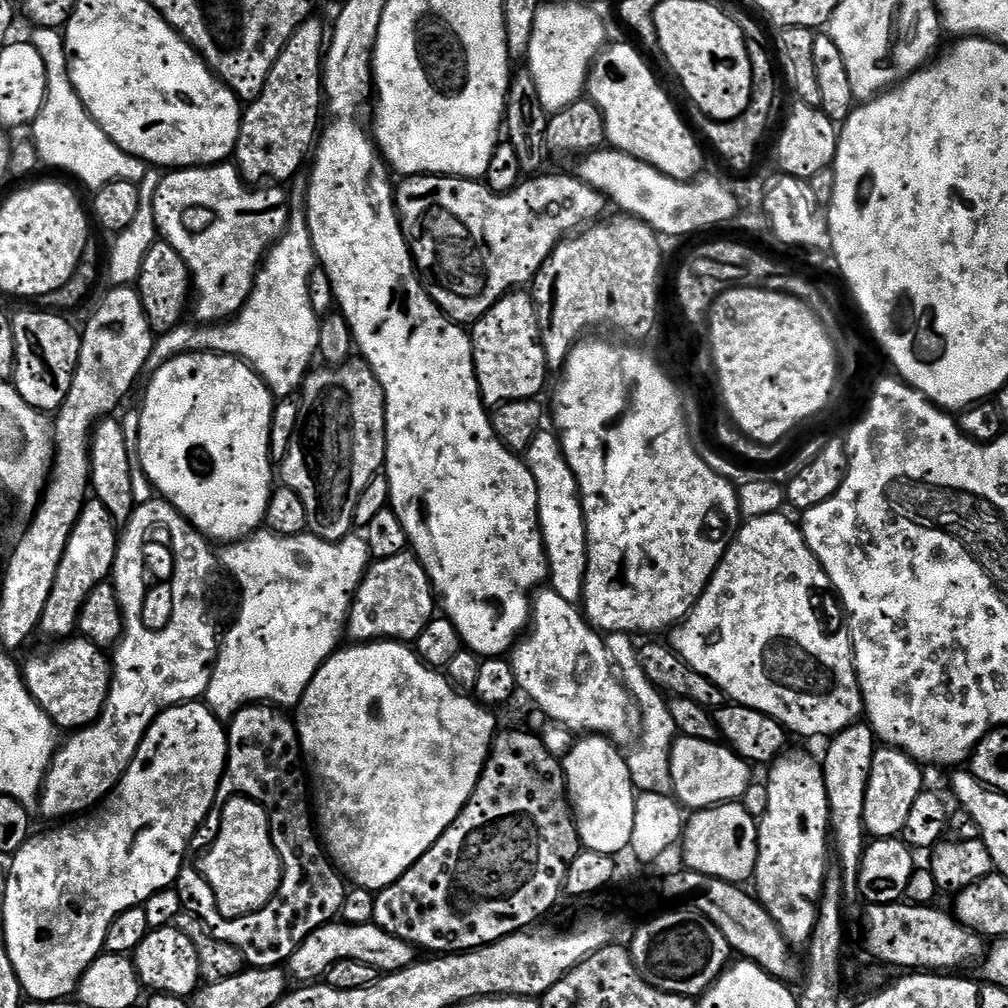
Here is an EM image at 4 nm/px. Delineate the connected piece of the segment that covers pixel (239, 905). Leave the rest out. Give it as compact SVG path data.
M244 796L224 803L219 832L201 860L200 869L214 890L216 908L231 920L264 908L281 885L283 868L272 840L270 816L265 807Z

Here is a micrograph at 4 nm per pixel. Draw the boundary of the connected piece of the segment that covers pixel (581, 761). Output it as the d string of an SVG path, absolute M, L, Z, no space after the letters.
M588 734L577 740L580 741L562 756L562 763L581 845L598 850L598 854L619 857L620 852L629 851L638 795L632 784L628 761L625 753L605 736Z

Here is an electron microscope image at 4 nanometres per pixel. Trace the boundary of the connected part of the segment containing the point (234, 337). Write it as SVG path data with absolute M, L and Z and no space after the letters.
M293 211L284 235L264 257L256 274L256 284L241 312L227 323L197 326L182 322L168 332L159 333L152 346L148 368L161 368L175 356L187 352L218 352L247 362L266 381L273 397L295 397L313 367L312 356L314 360L318 353L321 317L310 302L310 274L317 266L314 242L308 233L308 217L303 211Z

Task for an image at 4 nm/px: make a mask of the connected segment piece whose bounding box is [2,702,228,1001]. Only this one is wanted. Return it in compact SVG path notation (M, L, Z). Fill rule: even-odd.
M193 702L174 706L162 713L152 723L150 730L146 730L146 734L126 770L126 774L117 779L115 790L102 801L98 810L85 815L83 818L76 818L71 822L52 826L49 832L44 832L41 836L36 836L37 834L29 835L27 842L12 853L10 857L12 865L7 865L6 868L8 873L6 894L2 897L2 904L4 904L4 940L2 940L2 946L10 954L10 962L14 962L14 970L18 970L18 982L22 982L22 990L29 1001L68 1000L79 986L84 971L104 952L106 930L110 930L110 922L114 922L114 918L118 918L118 914L122 914L122 910L141 907L154 894L175 885L176 879L179 878L179 872L186 865L184 856L189 855L188 847L191 844L191 839L194 838L200 824L210 814L211 806L215 802L219 782L227 764L227 756L228 733L225 725L208 709L207 703Z

